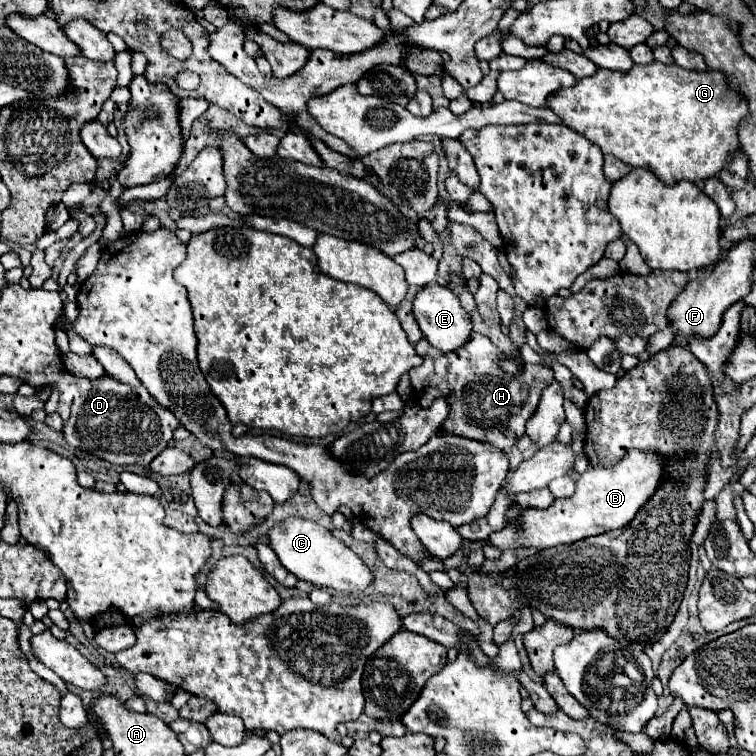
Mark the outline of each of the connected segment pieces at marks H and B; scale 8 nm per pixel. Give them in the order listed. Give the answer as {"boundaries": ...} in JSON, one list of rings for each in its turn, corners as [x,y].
{"boundaries":[[[[473,334],[471,342],[457,352],[439,352],[425,338],[415,344],[415,350],[421,358],[429,350],[429,358],[423,358],[423,366],[409,372],[417,400],[423,406],[429,406],[435,398],[453,392],[449,398],[453,410],[449,420],[445,420],[443,430],[489,442],[501,450],[509,450],[525,434],[525,422],[533,416],[543,388],[553,382],[553,370],[545,364],[525,364],[519,376],[505,374],[499,368],[505,354],[481,334]]],[[[631,450],[617,466],[591,466],[577,482],[571,498],[557,498],[545,510],[523,510],[519,528],[507,524],[503,530],[491,534],[489,542],[499,550],[517,548],[551,548],[559,544],[573,544],[577,540],[597,536],[609,530],[625,528],[637,510],[657,492],[667,478],[667,458],[655,450]]]]}

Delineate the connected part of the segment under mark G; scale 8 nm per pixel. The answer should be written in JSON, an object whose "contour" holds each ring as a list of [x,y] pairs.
{"contour":[[[661,62],[647,66],[635,64],[629,72],[599,68],[593,76],[581,78],[575,86],[551,94],[547,108],[553,110],[567,128],[599,146],[603,154],[613,154],[633,168],[647,168],[665,184],[675,184],[679,180],[697,184],[715,176],[729,164],[729,154],[739,148],[737,128],[749,114],[745,100],[727,88],[725,74],[713,70],[685,70],[677,64],[667,66]]]}

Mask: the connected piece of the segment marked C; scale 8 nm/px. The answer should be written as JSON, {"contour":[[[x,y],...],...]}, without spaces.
{"contour":[[[289,516],[281,524],[267,530],[269,546],[281,560],[281,564],[299,580],[311,582],[319,588],[333,588],[339,592],[363,592],[373,582],[373,572],[361,562],[361,558],[337,540],[327,528],[301,516]]]}

